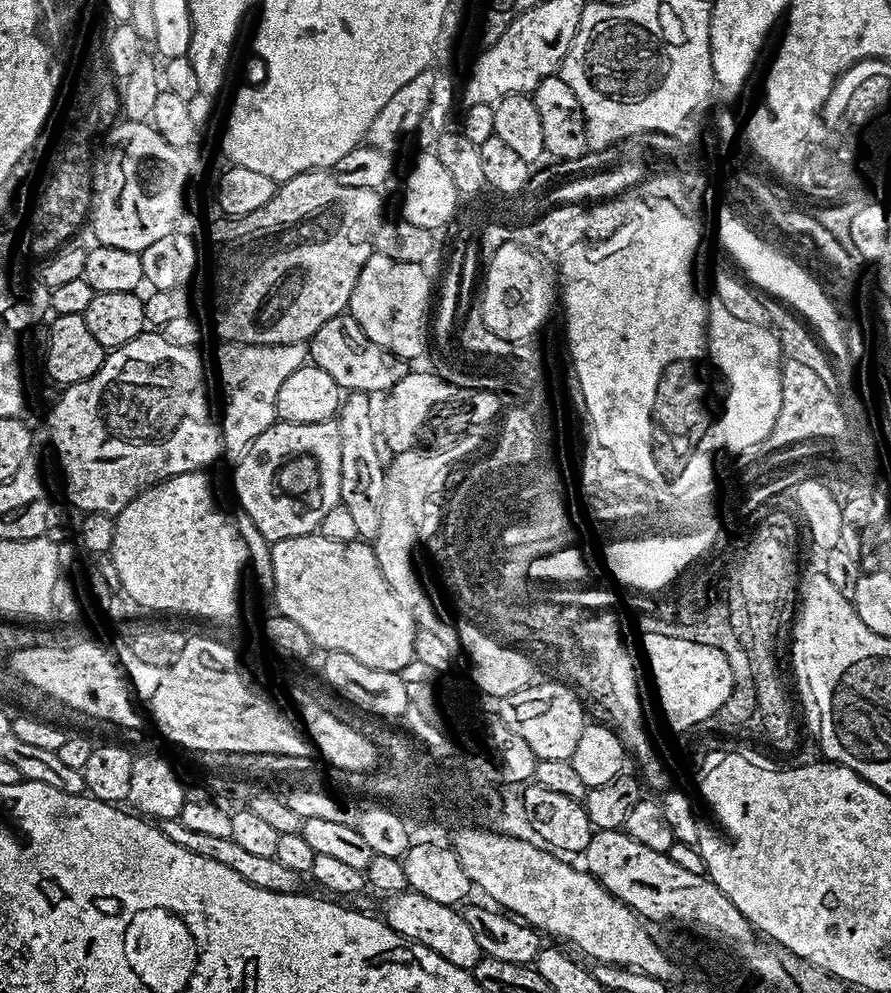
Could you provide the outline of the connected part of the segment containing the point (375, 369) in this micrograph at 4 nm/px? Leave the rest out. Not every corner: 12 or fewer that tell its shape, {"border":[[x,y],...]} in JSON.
{"border":[[351,314],[330,318],[310,360],[351,392],[391,393],[409,361]]}

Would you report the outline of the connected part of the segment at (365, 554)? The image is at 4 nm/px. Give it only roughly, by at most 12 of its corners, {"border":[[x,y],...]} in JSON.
{"border":[[273,543],[279,615],[401,672],[416,619],[371,543]]}

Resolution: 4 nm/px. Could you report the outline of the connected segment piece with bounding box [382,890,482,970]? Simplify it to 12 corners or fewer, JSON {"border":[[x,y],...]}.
{"border":[[389,895],[383,923],[459,968],[482,959],[453,905]]}

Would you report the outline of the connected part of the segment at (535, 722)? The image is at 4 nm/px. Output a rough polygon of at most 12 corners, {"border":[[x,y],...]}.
{"border":[[533,682],[495,715],[537,760],[568,760],[586,727],[567,683]]}

